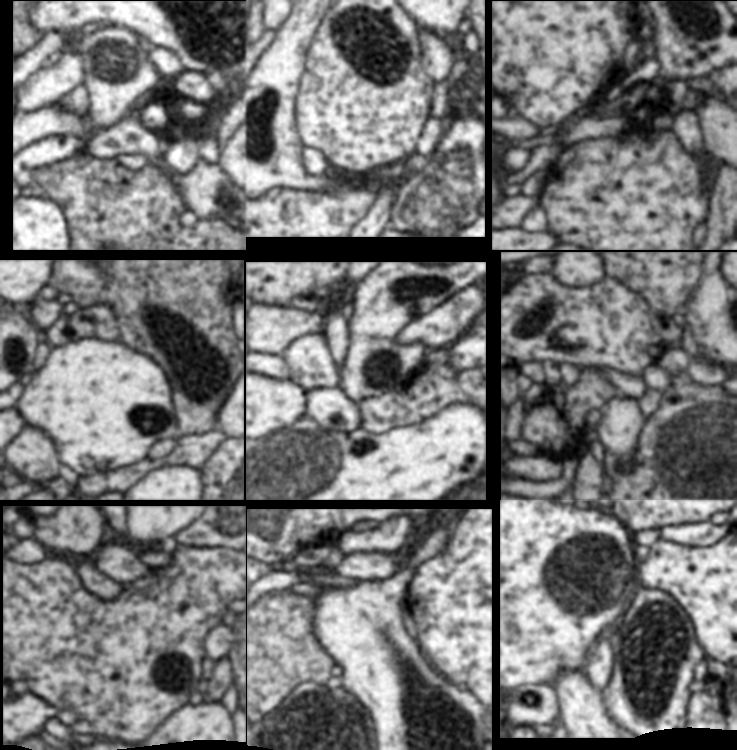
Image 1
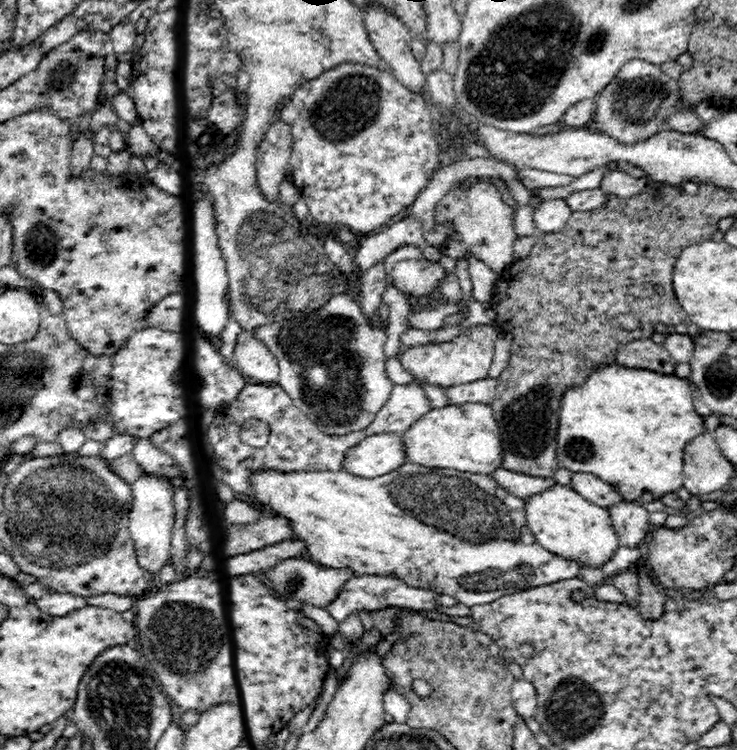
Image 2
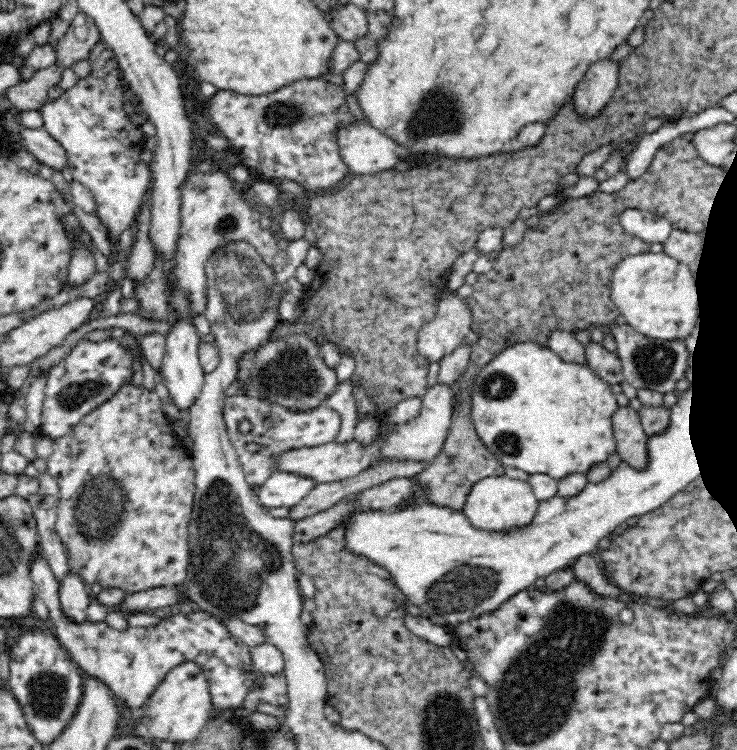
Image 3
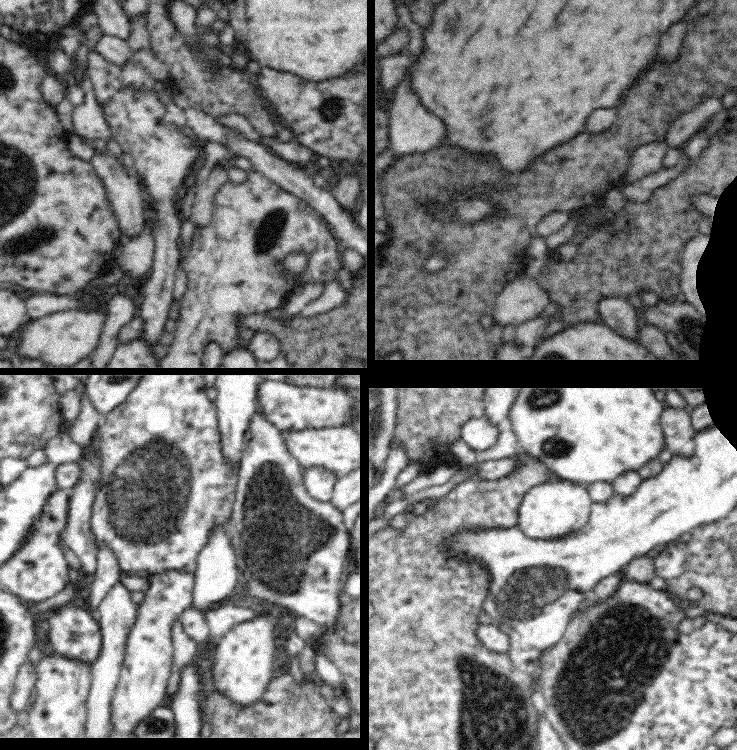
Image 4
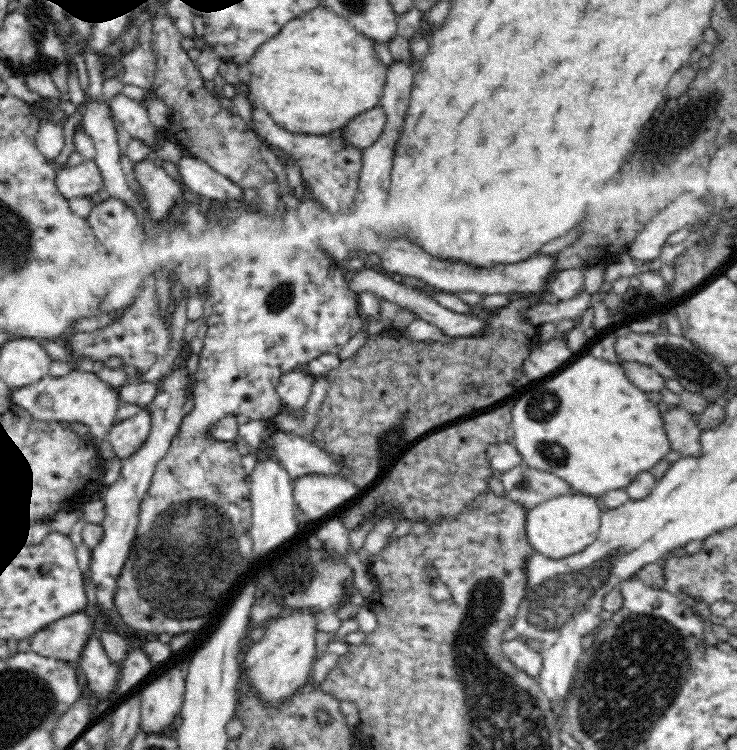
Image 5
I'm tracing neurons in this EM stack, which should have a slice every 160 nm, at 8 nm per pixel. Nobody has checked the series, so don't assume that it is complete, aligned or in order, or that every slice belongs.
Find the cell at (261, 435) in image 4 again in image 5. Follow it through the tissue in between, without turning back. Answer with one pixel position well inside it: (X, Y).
(291, 563)

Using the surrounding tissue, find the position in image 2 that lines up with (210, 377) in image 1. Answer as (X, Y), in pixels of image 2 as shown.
(525, 413)

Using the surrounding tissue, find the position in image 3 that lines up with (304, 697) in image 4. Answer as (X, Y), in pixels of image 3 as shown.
(258, 715)

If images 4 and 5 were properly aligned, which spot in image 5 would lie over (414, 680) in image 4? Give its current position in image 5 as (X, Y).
(428, 693)

